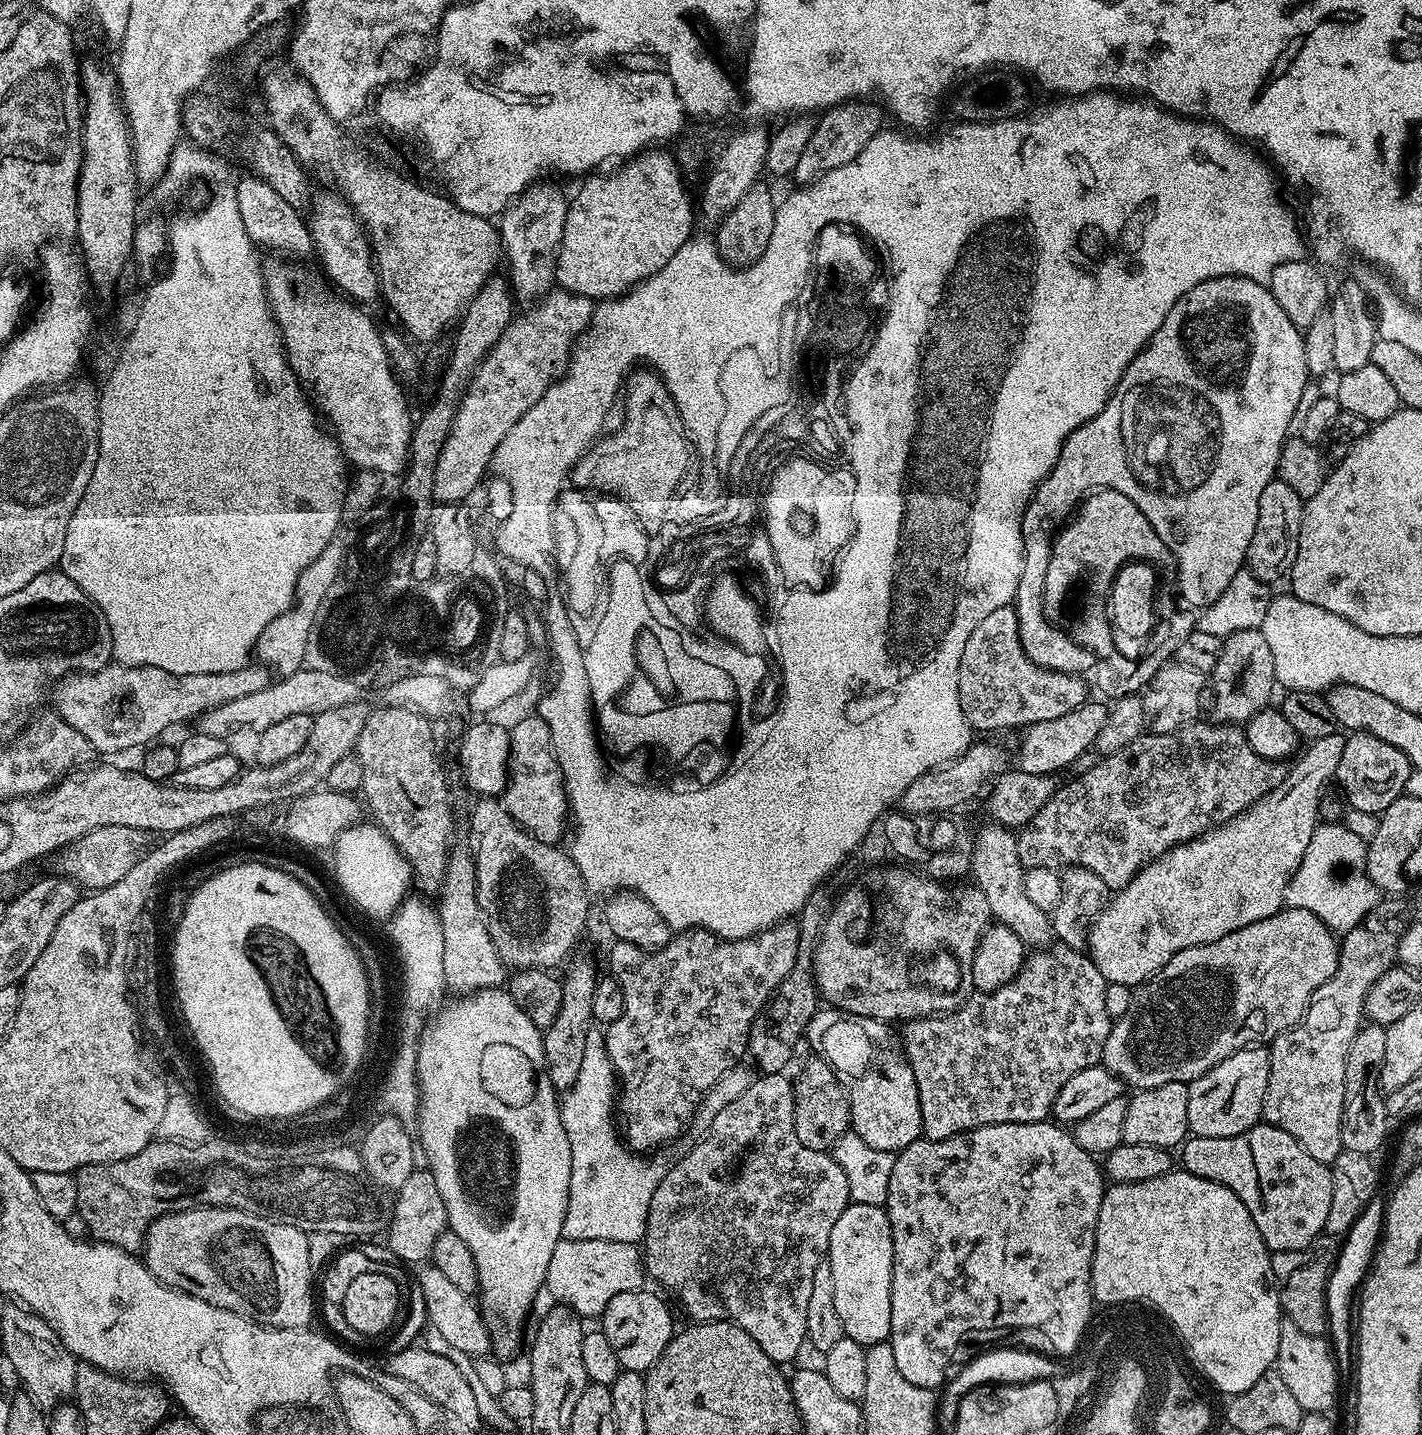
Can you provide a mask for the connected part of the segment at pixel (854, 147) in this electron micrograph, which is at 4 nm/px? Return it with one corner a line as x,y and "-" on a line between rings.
872,102
837,104
836,107
827,109
816,120
814,134
810,134
810,142
806,142
806,150
802,150
802,158
798,158
798,166
794,173
797,185
807,186
815,180
822,179
830,170
838,166
846,166
846,162
858,158
858,154
866,150
866,142
870,142
870,138
874,138
882,128
881,105
868,103

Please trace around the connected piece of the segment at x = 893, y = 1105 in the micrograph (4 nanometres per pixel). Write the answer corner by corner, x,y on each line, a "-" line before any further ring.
824,1006
808,1020
806,1039
811,1051
832,1067
836,1081
843,1086
845,1094
848,1095
848,1105
852,1115
851,1131
856,1132
858,1138
866,1142
866,1146
895,1154
921,1139
924,1127
922,1126
922,1106
918,1102
918,1086
914,1082
914,1070
910,1066
908,1055
904,1052
897,1029
895,1032
892,1028
895,1027
891,1023
882,1020

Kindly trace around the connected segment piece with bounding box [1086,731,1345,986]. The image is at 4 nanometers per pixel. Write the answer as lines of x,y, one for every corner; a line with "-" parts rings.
1339,731
1330,734
1326,738
1318,738
1311,741
1295,757
1294,763
1296,765
1293,763
1289,767
1286,778
1282,778
1282,782
1278,782
1278,786
1271,788
1261,800
1251,804
1242,814
1230,818
1224,824
1216,825
1215,828
1204,832
1196,837
1196,839
1188,840
1184,844
1176,844
1166,854
1162,854
1157,860
1152,860
1145,868
1141,868
1140,873
1126,887
1119,889
1109,899
1108,903
1104,905
1104,909
1100,911
1099,916
1092,921
1086,933
1087,955
1092,957
1092,964
1098,966
1098,970
1104,975
1105,981
1109,985
1132,984
1131,986
1139,986
1149,976
1153,976
1155,972
1162,970
1162,966
1166,966
1166,962
1170,962
1170,958
1174,958
1174,954
1178,954
1190,946
1218,942
1218,938
1226,938
1226,934
1234,934
1234,930
1242,930
1242,926
1250,926
1250,922
1258,922
1262,918
1270,918
1273,914
1279,912
1281,908
1285,907
1284,895
1286,894
1286,886
1290,882
1290,878
1298,870
1298,866
1302,862
1302,854
1306,854
1306,846
1310,846
1310,838
1314,838
1314,830
1321,819
1320,801
1326,795
1323,788
1328,783
1330,785
1333,783
1336,771
1338,770
1338,762
1342,760
1344,741
1345,737

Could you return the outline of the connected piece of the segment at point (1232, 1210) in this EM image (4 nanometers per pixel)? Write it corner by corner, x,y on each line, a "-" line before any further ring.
1173,1170
1164,1176
1150,1178
1146,1182
1112,1184
1105,1187
1102,1206
1098,1210
1096,1245
1092,1255
1092,1298
1100,1306
1134,1305
1137,1302
1149,1305
1160,1311
1168,1322
1179,1325
1180,1332
1188,1336
1188,1345
1194,1349
1196,1361
1202,1362
1204,1372
1216,1383
1216,1392
1222,1388
1229,1388
1233,1394
1250,1390
1250,1386
1254,1386
1254,1382
1258,1382
1258,1378
1262,1378
1262,1374
1266,1374
1275,1365
1282,1309
1280,1293
1272,1275
1272,1252
1266,1246
1262,1234
1258,1234
1258,1226
1254,1226
1254,1218
1250,1218
1250,1210
1246,1210
1240,1199
1218,1182
1198,1178
1183,1170

